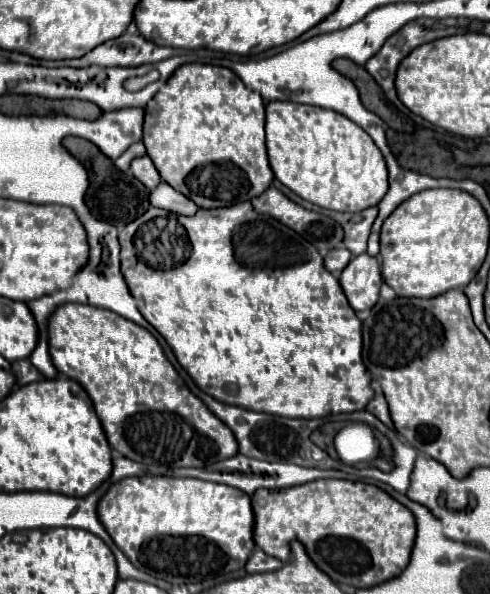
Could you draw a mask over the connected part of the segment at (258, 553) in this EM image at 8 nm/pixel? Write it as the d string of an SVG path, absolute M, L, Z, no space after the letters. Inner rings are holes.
M255 547L255 551L253 551L253 555L249 557L245 569L247 569L247 573L263 573L263 571L275 571L275 569L279 569L281 565L283 565L283 563L281 563L279 559L269 557L269 555L263 553L259 547Z

